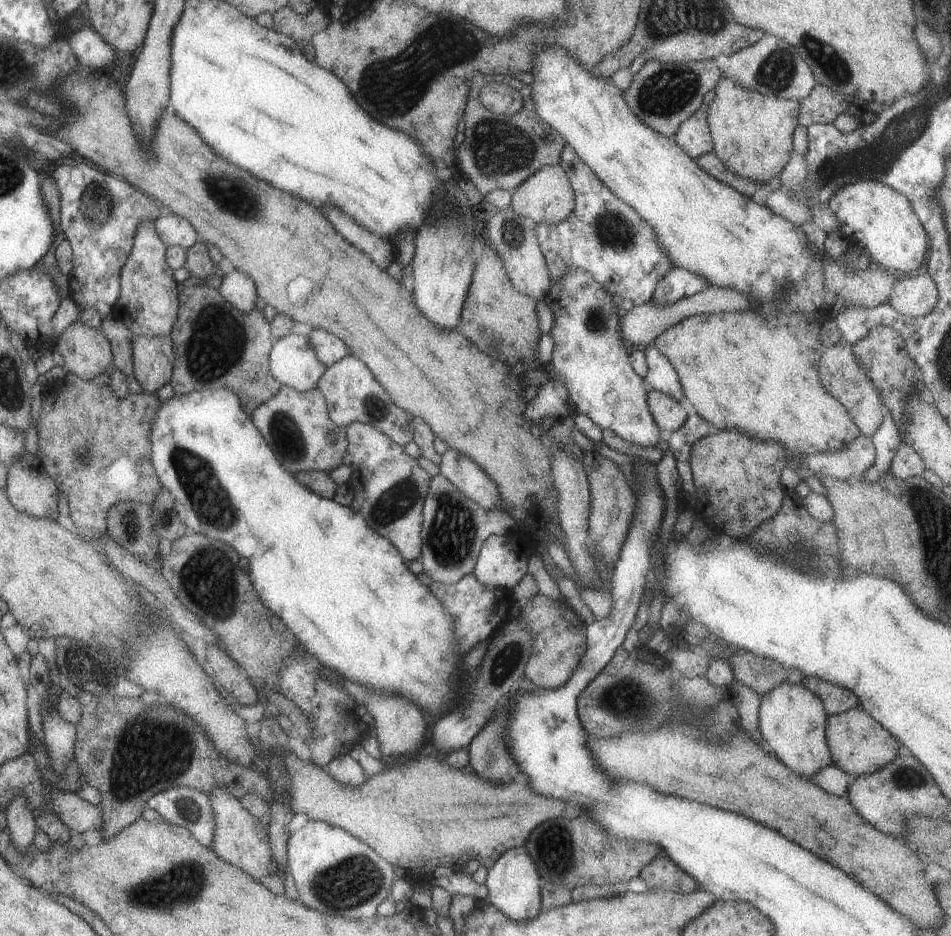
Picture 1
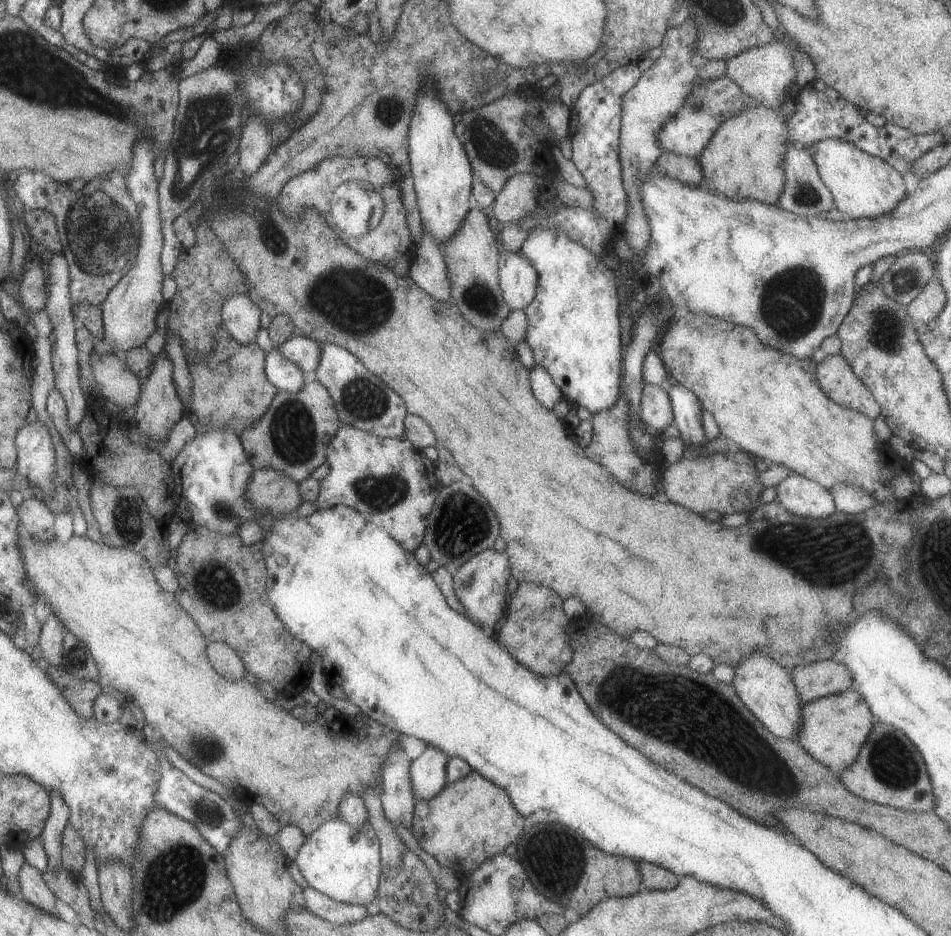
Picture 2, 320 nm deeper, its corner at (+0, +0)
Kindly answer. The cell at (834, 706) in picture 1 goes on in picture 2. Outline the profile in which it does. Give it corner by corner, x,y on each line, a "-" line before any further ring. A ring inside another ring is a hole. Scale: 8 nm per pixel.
831,659
793,667
789,674
801,705
822,696
845,692
853,684
845,665

